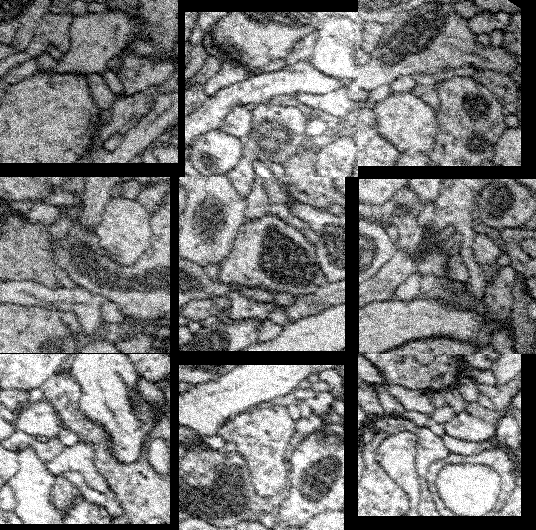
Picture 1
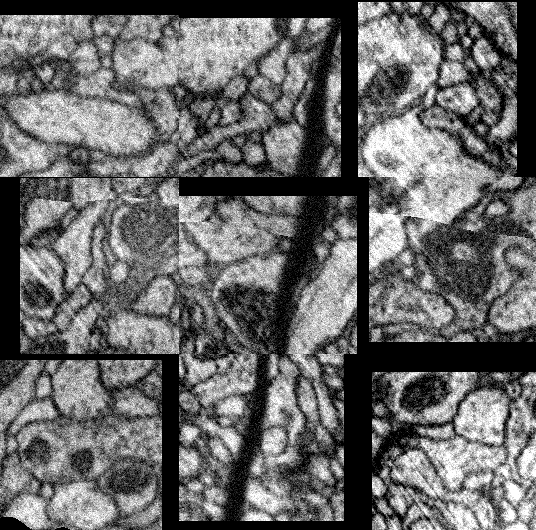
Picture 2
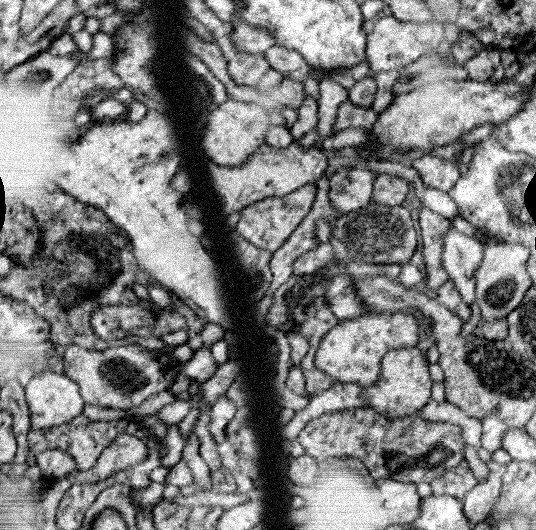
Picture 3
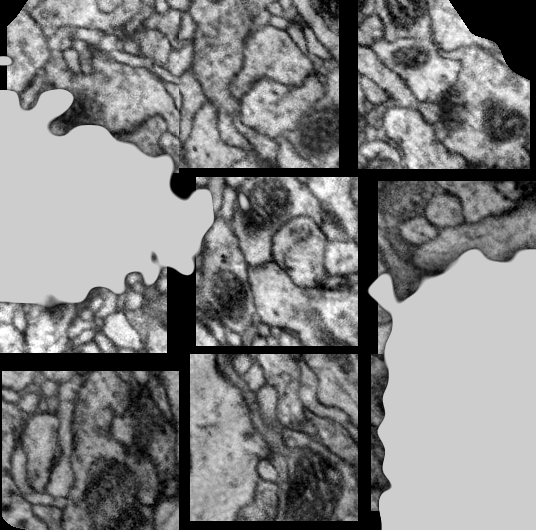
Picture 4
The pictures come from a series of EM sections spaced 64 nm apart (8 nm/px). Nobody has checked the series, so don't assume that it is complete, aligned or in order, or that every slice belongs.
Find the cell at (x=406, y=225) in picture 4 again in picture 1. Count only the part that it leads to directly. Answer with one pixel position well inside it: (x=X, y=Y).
(x=213, y=152)

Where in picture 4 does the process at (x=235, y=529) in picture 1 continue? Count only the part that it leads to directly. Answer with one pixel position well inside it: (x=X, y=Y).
(x=41, y=443)

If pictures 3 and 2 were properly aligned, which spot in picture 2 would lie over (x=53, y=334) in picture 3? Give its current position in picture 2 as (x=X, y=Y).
(x=485, y=321)

